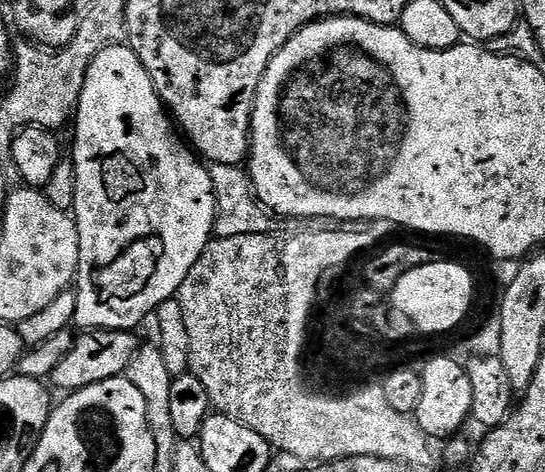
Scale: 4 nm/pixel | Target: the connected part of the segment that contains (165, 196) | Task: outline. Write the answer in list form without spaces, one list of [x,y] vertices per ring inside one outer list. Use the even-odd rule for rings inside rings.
[[[121,42],[104,48],[96,55],[94,62],[90,62],[86,70],[86,82],[82,86],[80,101],[74,113],[75,124],[76,137],[72,140],[72,153],[70,153],[71,162],[76,168],[74,219],[80,239],[80,270],[74,284],[78,302],[75,323],[81,324],[79,327],[84,330],[93,328],[106,328],[109,332],[136,330],[148,315],[151,317],[157,311],[160,304],[173,299],[179,293],[186,274],[190,274],[194,262],[202,258],[206,246],[214,238],[216,200],[211,184],[211,174],[202,163],[201,157],[197,156],[195,151],[190,150],[189,145],[178,135],[177,125],[156,93],[154,82],[150,82],[150,74],[146,74],[138,54],[134,54],[134,50],[128,47],[127,43]]]

